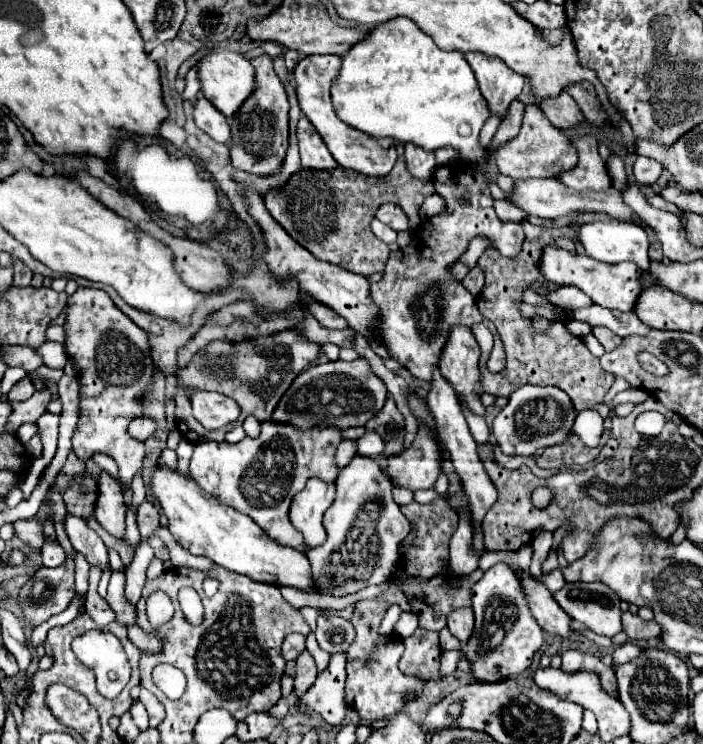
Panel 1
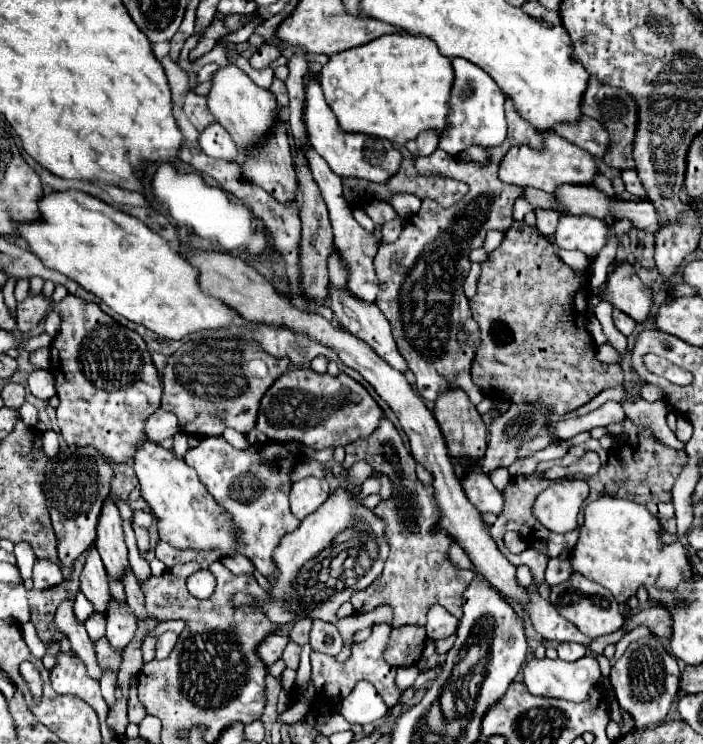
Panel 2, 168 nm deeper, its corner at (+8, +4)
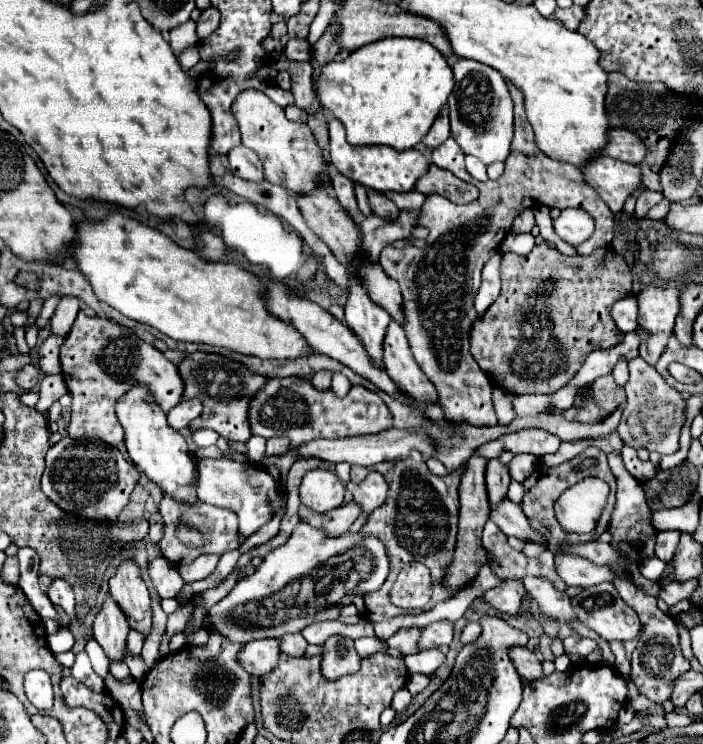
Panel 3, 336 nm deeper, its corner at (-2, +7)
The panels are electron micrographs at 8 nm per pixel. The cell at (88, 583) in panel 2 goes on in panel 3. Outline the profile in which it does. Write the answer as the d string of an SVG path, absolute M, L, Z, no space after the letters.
M107 595L105 605L93 623L93 639L103 647L109 661L123 661L129 625L123 611Z

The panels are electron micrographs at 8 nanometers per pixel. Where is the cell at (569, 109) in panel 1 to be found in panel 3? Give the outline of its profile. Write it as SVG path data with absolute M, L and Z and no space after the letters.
M627 129L609 131L609 145L603 149L603 155L609 155L627 163L639 163L643 161L645 153L647 153L645 143L633 131L627 131Z

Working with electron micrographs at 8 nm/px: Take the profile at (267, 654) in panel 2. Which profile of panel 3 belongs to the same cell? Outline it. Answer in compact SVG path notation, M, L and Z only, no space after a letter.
M259 639L247 643L239 651L239 663L243 665L243 669L247 669L249 675L263 677L277 665L279 653L281 651L277 639Z

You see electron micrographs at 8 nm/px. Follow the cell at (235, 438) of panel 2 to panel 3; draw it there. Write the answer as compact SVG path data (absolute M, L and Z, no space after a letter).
M251 437L247 443L245 443L245 447L247 447L247 457L253 461L253 463L259 463L259 461L263 461L263 453L265 453L265 439L261 439L261 437Z

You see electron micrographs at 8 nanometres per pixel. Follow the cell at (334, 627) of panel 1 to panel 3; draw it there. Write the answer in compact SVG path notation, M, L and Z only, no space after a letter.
M335 635L325 641L325 649L321 655L323 679L335 681L345 675L357 673L359 667L361 667L361 657L353 647L353 639Z

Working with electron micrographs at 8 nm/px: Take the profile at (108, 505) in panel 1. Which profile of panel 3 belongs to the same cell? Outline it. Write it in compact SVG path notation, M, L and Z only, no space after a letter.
M125 561L117 569L115 577L109 581L109 593L111 599L119 605L119 609L123 609L129 627L139 631L143 639L147 639L153 625L153 613L149 591L141 579L139 567L131 561Z

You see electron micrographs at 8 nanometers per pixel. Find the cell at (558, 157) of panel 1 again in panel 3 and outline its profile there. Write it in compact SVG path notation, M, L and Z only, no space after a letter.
M597 157L587 165L587 169L581 171L585 181L603 197L613 213L623 209L629 195L643 189L641 169L619 159Z

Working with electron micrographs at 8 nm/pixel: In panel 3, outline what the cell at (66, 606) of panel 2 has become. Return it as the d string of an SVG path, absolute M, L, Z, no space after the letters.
M109 675L109 677L105 679L105 687L109 689L111 697L113 697L121 707L133 709L133 711L139 715L139 719L141 719L143 723L147 723L145 717L143 717L141 685L139 685L139 683L119 683L113 675Z

